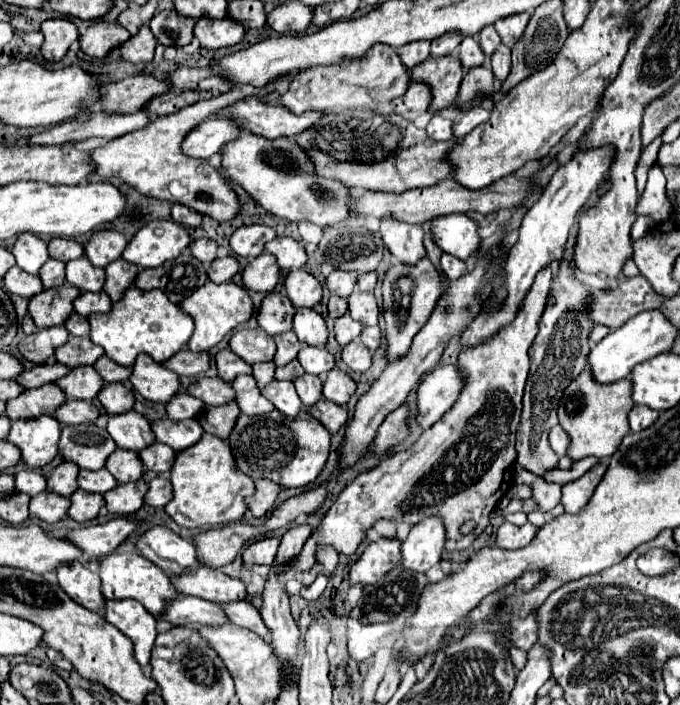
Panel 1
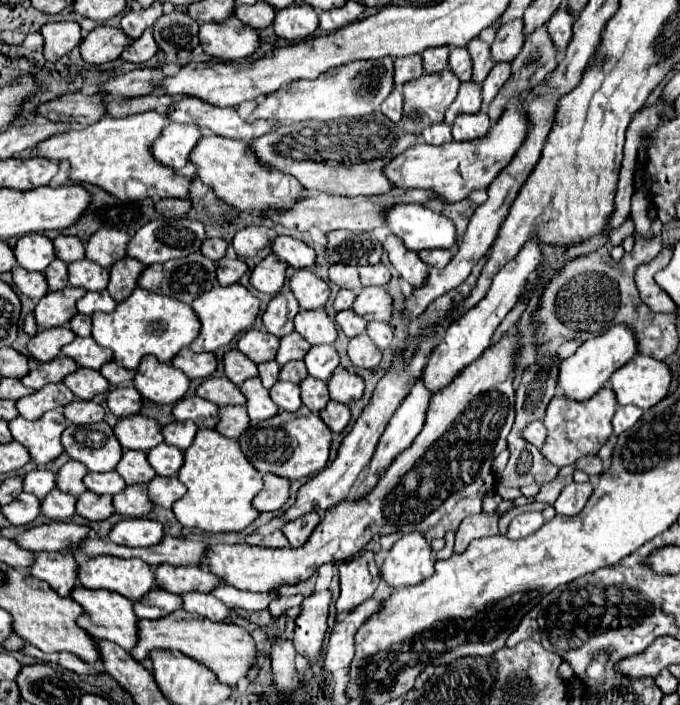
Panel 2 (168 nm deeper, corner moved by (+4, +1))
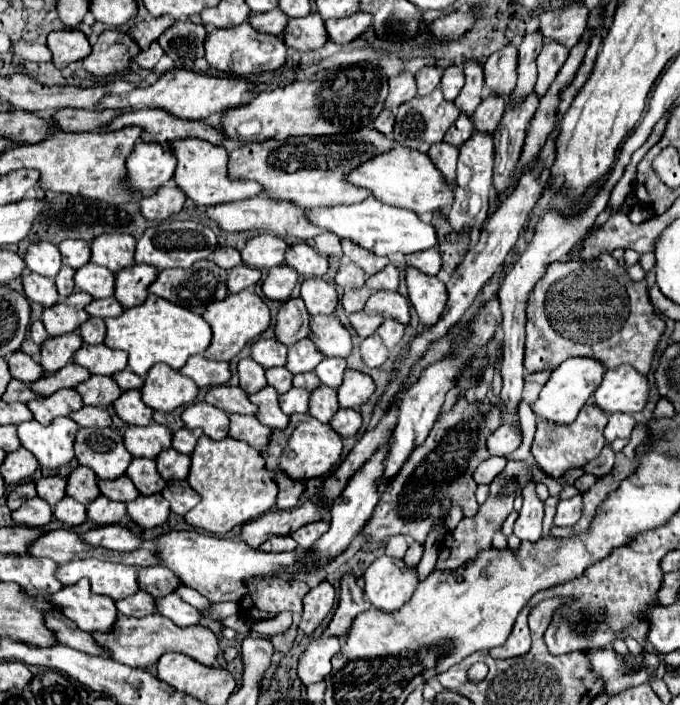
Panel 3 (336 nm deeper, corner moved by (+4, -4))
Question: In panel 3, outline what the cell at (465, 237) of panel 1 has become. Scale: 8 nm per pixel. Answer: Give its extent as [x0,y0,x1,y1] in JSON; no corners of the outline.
[305,197,437,255]

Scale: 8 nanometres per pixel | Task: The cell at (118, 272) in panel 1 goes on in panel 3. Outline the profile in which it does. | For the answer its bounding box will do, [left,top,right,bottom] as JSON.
[115,265,157,309]

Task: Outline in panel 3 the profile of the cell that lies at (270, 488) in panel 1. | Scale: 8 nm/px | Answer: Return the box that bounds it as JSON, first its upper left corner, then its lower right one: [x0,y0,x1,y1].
[275,471,307,509]

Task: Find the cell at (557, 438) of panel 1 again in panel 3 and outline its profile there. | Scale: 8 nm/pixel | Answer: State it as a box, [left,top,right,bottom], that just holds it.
[487,423,521,457]

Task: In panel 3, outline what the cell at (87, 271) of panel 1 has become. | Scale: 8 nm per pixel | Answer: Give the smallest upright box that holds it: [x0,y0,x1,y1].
[75,263,115,299]

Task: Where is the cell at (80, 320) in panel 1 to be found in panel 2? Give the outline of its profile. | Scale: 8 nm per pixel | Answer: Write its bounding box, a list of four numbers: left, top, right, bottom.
[69,314,91,336]

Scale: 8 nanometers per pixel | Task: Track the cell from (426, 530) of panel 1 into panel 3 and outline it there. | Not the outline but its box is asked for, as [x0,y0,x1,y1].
[365,555,417,611]

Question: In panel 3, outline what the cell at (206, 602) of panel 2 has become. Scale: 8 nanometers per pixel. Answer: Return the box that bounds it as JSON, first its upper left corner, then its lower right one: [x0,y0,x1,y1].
[155,593,199,627]

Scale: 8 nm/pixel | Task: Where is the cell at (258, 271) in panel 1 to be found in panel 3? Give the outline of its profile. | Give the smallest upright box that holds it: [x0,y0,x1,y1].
[263,265,299,301]

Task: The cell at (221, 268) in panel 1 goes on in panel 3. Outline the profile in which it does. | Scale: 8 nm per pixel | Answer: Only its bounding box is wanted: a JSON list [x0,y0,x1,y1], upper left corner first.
[227,265,261,293]

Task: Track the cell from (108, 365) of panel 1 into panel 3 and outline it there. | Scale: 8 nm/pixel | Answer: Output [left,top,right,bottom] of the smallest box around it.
[113,369,145,391]

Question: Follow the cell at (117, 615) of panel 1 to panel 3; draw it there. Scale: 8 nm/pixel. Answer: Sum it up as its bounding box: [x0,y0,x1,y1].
[45,579,115,631]

